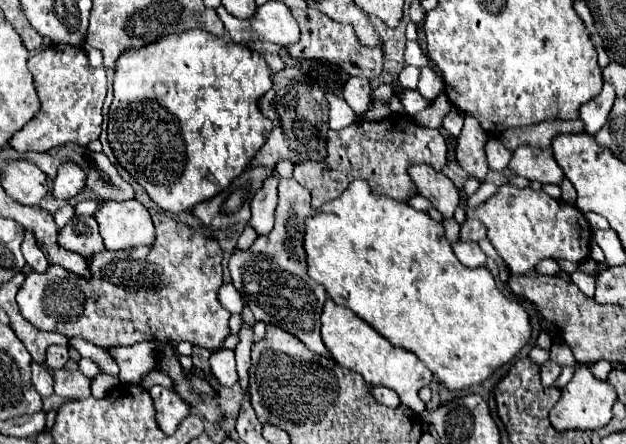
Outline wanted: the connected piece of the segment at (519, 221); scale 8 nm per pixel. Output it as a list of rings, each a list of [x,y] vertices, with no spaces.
[[[504,184],[490,200],[486,200],[476,210],[468,208],[466,214],[480,220],[488,228],[492,246],[502,256],[512,274],[526,274],[536,266],[536,262],[544,258],[570,260],[574,264],[580,264],[588,258],[588,220],[580,214],[580,210],[576,210],[576,206],[570,206],[564,200],[554,200],[542,190],[536,192],[532,188],[514,188]]]

